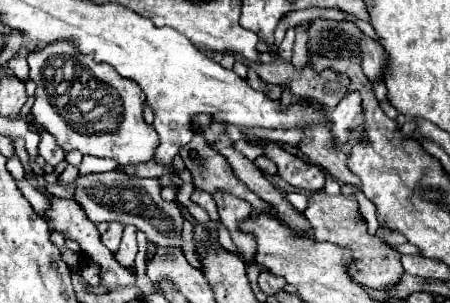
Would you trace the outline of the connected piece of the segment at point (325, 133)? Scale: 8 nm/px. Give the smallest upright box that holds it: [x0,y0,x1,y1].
[298,128,358,186]

